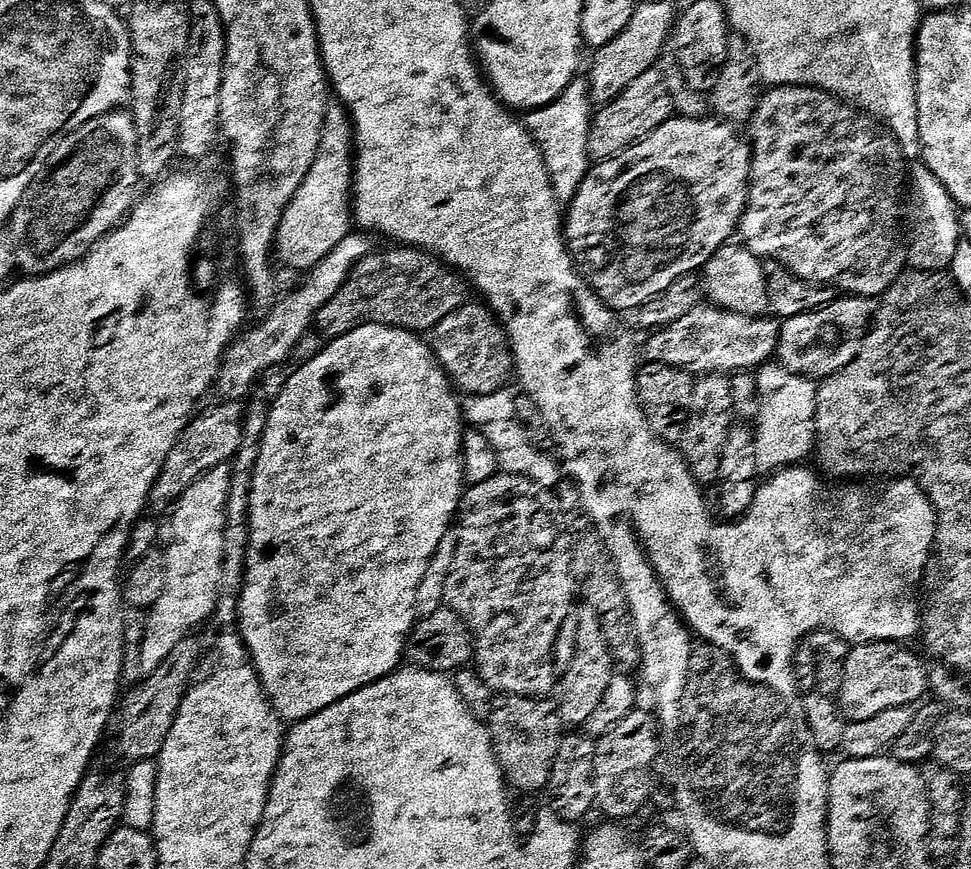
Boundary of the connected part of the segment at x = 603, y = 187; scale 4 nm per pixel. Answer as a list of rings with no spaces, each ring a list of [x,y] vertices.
[[[681,116],[668,120],[662,126],[655,128],[649,136],[642,138],[636,144],[631,144],[625,152],[620,152],[614,158],[593,163],[588,169],[586,178],[580,189],[566,208],[566,243],[572,259],[589,288],[597,298],[617,313],[625,314],[631,308],[640,308],[651,302],[655,296],[660,296],[675,280],[680,280],[688,272],[695,256],[707,258],[716,253],[733,239],[737,231],[740,215],[748,204],[748,185],[752,179],[752,150],[747,139],[740,137],[741,129],[737,125],[719,118],[701,118],[699,116]]]

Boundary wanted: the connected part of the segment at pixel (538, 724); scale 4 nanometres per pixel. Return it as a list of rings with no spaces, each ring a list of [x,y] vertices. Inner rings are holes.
[[[500,694],[495,697],[486,723],[488,733],[492,736],[492,749],[505,781],[511,787],[513,784],[516,787],[513,789],[520,794],[543,793],[562,739],[562,721],[557,701],[552,698]]]

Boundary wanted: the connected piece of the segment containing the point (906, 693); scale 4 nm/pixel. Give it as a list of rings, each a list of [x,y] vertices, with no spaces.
[[[891,640],[857,644],[849,651],[842,663],[844,677],[838,697],[841,712],[849,721],[869,720],[874,714],[888,709],[908,708],[915,700],[920,700],[929,691],[926,668],[912,652],[903,648],[904,644]]]

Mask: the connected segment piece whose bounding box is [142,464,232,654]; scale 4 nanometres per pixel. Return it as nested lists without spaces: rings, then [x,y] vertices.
[[[220,464],[210,470],[182,498],[174,511],[172,519],[172,541],[164,552],[166,558],[166,586],[162,598],[147,613],[144,622],[142,650],[145,654],[160,652],[166,654],[178,646],[187,636],[193,635],[199,624],[204,624],[216,608],[220,596],[220,579],[224,576],[224,552],[222,542],[226,506],[230,494],[232,469],[228,464]]]

